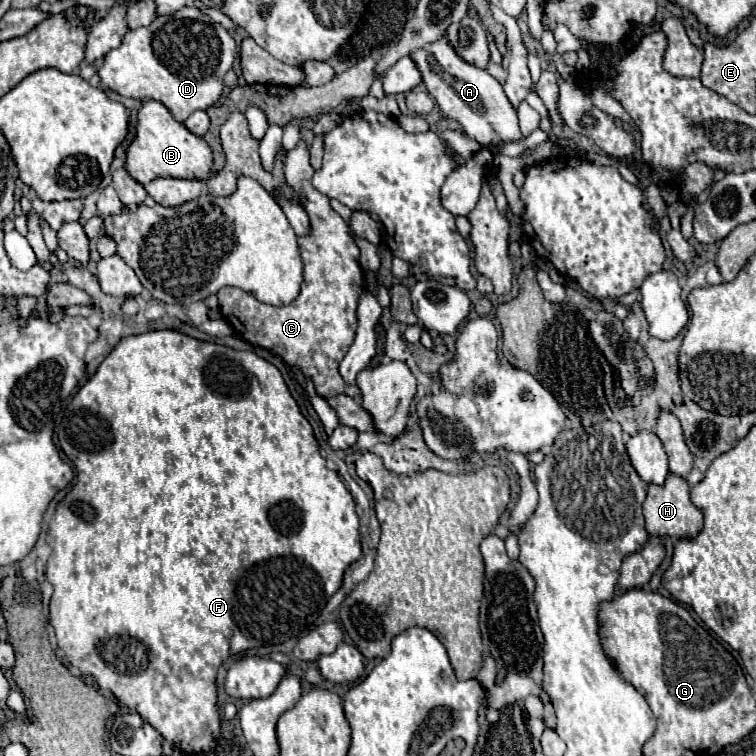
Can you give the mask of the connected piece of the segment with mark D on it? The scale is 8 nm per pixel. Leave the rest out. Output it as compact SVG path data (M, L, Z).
M184 6L174 16L156 18L150 26L126 32L122 44L104 56L104 64L98 70L102 86L114 90L120 96L138 100L158 100L162 102L178 122L184 122L194 110L206 110L214 106L224 90L224 74L232 68L238 56L238 44L232 34L210 16L198 8Z

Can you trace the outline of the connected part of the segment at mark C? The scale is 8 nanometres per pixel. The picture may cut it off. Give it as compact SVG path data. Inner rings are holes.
M302 138L298 146L286 154L284 162L286 182L304 198L304 208L312 224L312 234L298 238L304 262L304 284L300 296L292 304L278 308L258 302L252 294L240 288L222 288L218 290L218 302L224 320L232 326L236 336L280 354L290 366L298 366L314 380L316 392L322 398L336 394L360 398L360 388L346 384L338 372L338 364L346 356L356 334L356 296L364 286L362 268L358 264L360 250L350 236L348 224L332 210L330 200L312 188L312 172L314 168L310 166L308 146Z

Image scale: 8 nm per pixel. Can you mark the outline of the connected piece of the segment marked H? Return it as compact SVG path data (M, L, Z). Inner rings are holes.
M668 474L666 478L666 484L664 486L656 486L656 484L650 484L648 486L648 494L646 494L646 500L642 504L644 508L644 516L646 516L646 530L650 536L654 538L694 538L700 534L702 530L702 512L692 504L690 500L690 488L688 488L688 482L676 474Z

